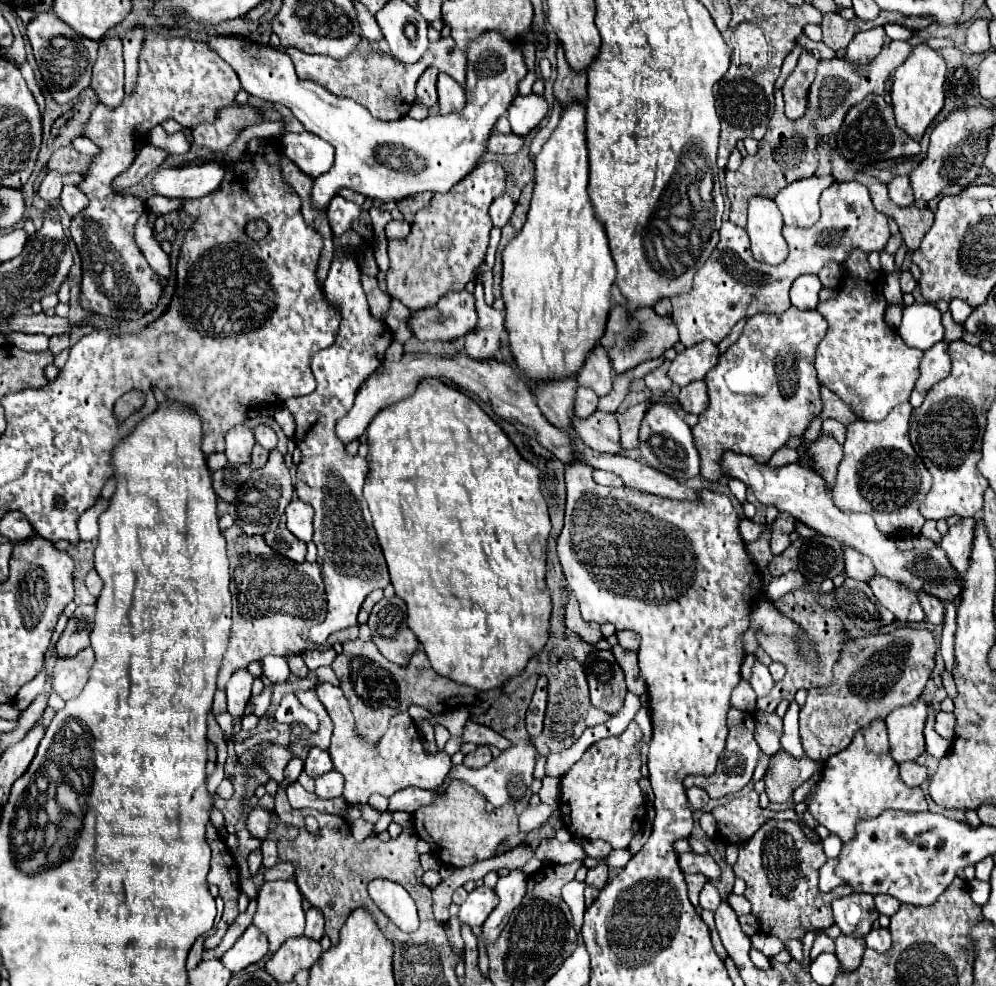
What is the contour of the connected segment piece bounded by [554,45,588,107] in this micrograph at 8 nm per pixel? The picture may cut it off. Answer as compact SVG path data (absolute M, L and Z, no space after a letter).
M558 45L558 53L556 55L558 55L558 77L556 77L556 83L554 83L554 95L558 97L562 107L570 99L586 101L586 85L588 85L586 71L582 71L582 73L572 71L572 67L566 61L562 45Z

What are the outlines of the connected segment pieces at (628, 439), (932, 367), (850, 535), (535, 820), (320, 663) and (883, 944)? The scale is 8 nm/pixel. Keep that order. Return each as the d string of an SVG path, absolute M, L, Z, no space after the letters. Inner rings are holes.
M640 403L640 405L628 407L624 413L618 415L622 451L636 449L636 431L640 427L640 419L644 417L644 411L646 411L646 403Z
M940 341L940 343L936 343L936 347L932 347L924 353L922 363L920 363L920 377L918 377L912 397L910 397L912 407L920 407L924 401L924 395L932 387L932 383L936 383L936 381L944 379L944 375L948 375L950 359L948 359L946 349L948 349L948 345L944 341Z
M724 451L722 459L720 459L720 469L722 469L722 475L726 475L728 479L738 479L738 481L746 483L746 487L752 489L752 493L756 495L756 499L762 505L776 507L780 513L792 515L794 519L812 527L814 531L828 535L832 539L838 539L842 543L848 543L862 555L868 555L880 575L908 585L910 591L916 593L920 587L928 587L928 591L932 591L932 595L938 595L942 601L956 599L960 595L962 577L956 579L956 575L952 575L952 567L948 567L948 559L946 559L944 551L940 551L940 547L934 547L928 551L912 549L908 553L898 551L894 539L888 535L882 535L876 529L874 519L870 515L842 513L832 503L830 491L826 491L826 487L824 487L824 479L820 479L820 475L816 475L816 471L808 471L808 467L804 467L802 463L790 463L790 465L778 467L778 469L772 469L770 465L762 465L748 455Z
M545 803L533 806L528 805L519 815L519 827L522 829L522 833L528 833L532 829L536 829L540 823L544 823L544 819L548 819L548 815L554 811L554 807Z
M330 649L330 651L306 651L302 655L304 663L308 665L310 671L318 669L318 667L324 667L324 665L332 665L332 661L336 659L336 651Z
M876 927L870 931L870 935L866 935L866 947L878 951L878 953L884 953L888 951L890 947L890 931L884 929L884 927Z

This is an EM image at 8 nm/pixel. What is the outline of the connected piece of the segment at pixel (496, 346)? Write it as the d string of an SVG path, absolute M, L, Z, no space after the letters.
M476 281L474 297L478 309L478 323L474 331L466 335L466 351L476 361L494 359L502 347L502 337L506 333L504 313L484 303L484 285L480 281Z

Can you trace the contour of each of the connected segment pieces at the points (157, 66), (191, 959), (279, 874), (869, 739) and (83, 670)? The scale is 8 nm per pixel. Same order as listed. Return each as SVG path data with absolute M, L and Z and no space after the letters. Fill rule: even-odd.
M150 29L138 59L138 81L130 95L118 107L96 105L90 119L84 123L84 135L100 147L100 153L90 157L88 169L78 183L78 189L88 197L88 207L72 217L70 233L82 257L82 307L100 315L138 319L150 311L162 291L158 275L148 267L144 255L134 243L134 225L147 207L141 198L114 193L110 183L126 167L132 165L152 127L166 119L174 119L184 127L194 127L204 119L212 119L216 107L234 101L240 79L236 71L220 57L208 51L206 43L190 37L164 37Z
M204 935L202 937L198 937L198 941L192 945L192 949L190 949L190 953L188 953L188 969L192 969L192 967L196 967L200 961L202 961L202 951L204 951L204 947L202 947L202 943L204 943Z
M280 861L278 865L274 865L272 869L264 871L264 879L266 881L276 881L276 879L294 879L296 877L296 865L290 861Z
M872 723L868 731L860 731L856 739L838 755L832 755L822 769L822 781L816 795L808 803L812 817L828 831L836 833L842 843L852 839L858 819L870 819L886 809L902 811L928 811L924 791L908 787L898 773L898 763L888 757L888 735L884 723Z
M82 649L76 657L56 659L54 671L50 675L52 691L58 693L64 701L76 697L84 683L88 681L88 667L92 665L92 649Z

